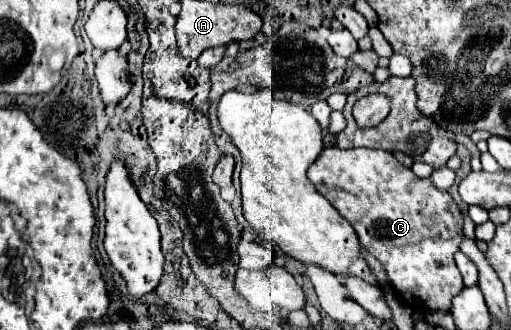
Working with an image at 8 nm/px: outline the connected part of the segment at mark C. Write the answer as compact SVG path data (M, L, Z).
M325 148L325 150L319 154L319 158L313 162L313 166L307 170L307 178L313 182L315 190L317 190L321 196L325 196L325 198L349 220L349 224L355 228L355 232L357 232L357 236L359 236L361 246L363 246L367 252L371 252L371 254L381 262L381 266L383 266L385 272L387 272L389 284L393 286L393 290L395 290L397 294L401 294L401 300L403 300L409 308L413 308L413 310L431 310L431 312L433 312L433 310L443 310L443 312L449 310L451 298L457 296L457 294L465 288L465 286L463 286L463 280L461 280L461 274L459 274L459 270L457 270L457 266L455 266L455 262L453 262L453 254L457 252L457 244L459 244L461 238L463 238L463 214L461 214L461 210L457 208L457 204L453 202L453 198L449 196L449 192L437 190L427 178L425 178L425 180L417 178L417 176L411 172L411 168L401 166L401 164L395 160L395 156L393 156L391 152L373 150L373 148L353 148L353 150Z

